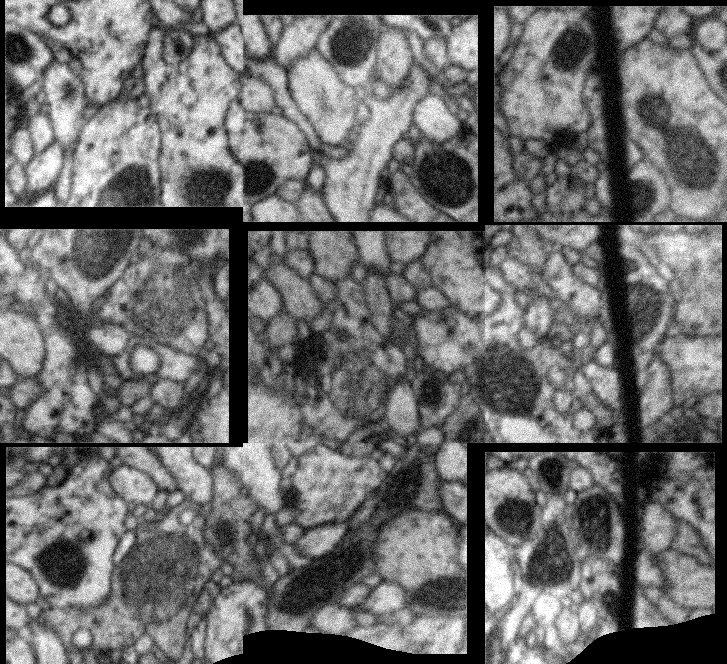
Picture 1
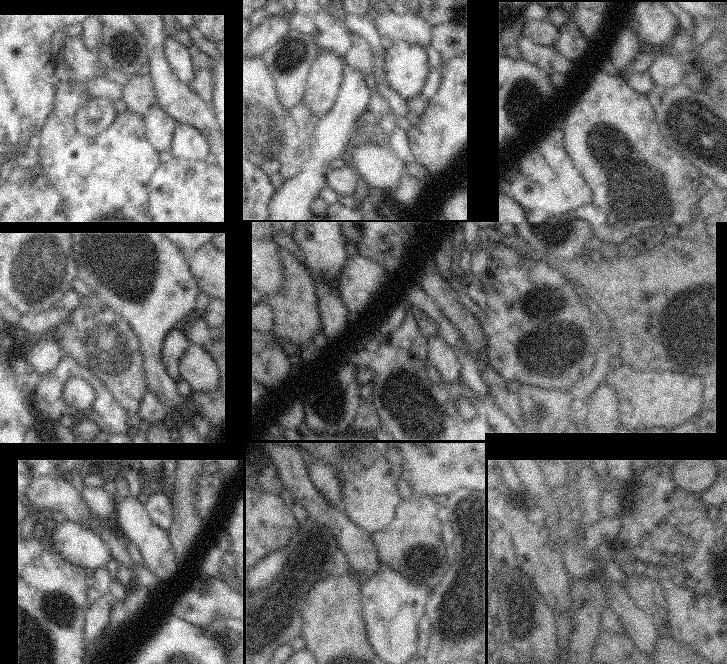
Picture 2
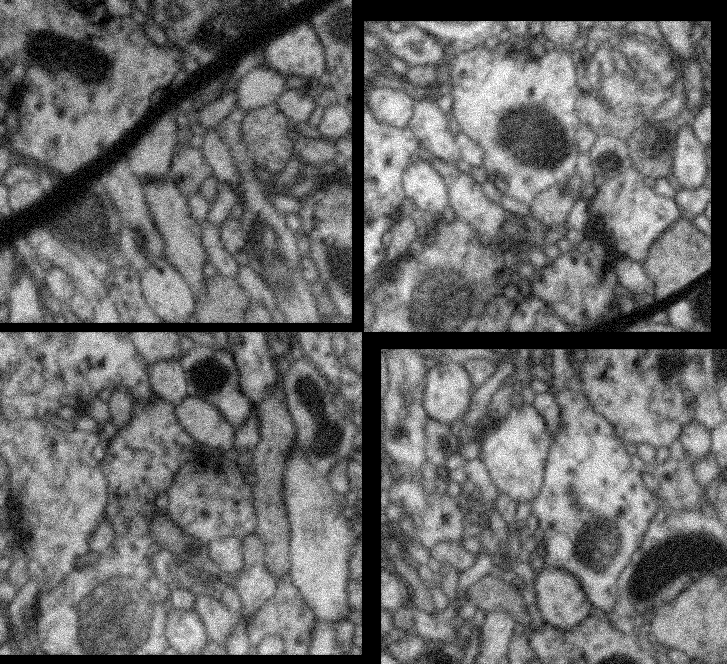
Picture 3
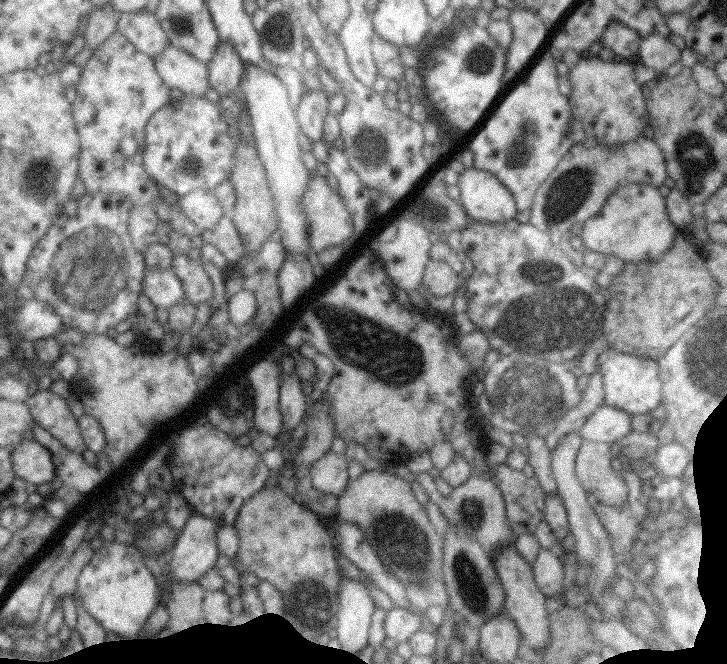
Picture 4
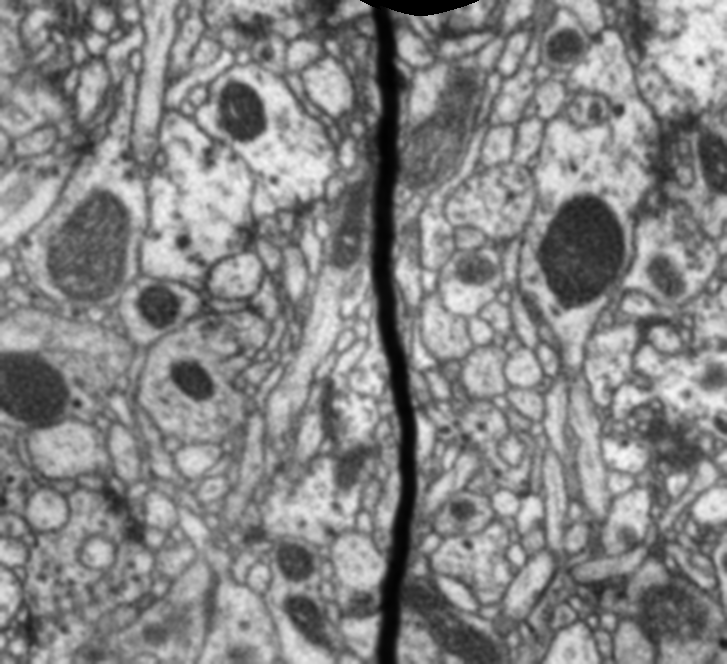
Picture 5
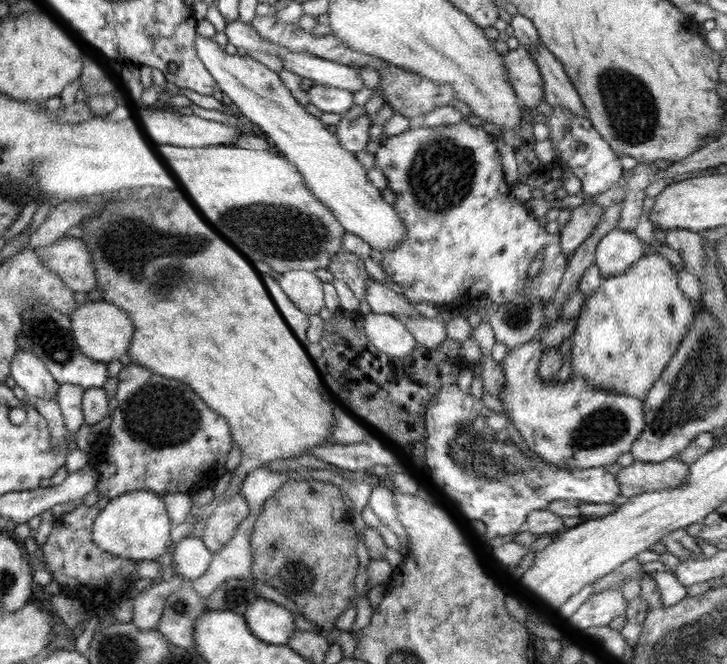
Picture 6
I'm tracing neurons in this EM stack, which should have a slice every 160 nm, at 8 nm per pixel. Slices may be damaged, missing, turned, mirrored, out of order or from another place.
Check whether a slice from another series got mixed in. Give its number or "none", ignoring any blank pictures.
6

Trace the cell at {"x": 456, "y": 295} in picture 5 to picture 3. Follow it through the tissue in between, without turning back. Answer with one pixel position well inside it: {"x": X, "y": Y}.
{"x": 229, "y": 555}

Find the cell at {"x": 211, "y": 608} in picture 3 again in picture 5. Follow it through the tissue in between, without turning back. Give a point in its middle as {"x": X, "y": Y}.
{"x": 483, "y": 378}

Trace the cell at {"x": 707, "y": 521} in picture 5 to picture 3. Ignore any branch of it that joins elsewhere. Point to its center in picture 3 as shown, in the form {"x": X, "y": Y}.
{"x": 426, "y": 188}

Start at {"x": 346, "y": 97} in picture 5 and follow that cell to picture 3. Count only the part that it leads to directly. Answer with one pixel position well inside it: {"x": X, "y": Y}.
{"x": 448, "y": 389}

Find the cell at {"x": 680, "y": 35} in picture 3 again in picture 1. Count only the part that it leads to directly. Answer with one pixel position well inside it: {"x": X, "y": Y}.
{"x": 352, "y": 182}

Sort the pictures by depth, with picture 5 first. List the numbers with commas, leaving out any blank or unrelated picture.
5, 2, 1, 4, 3

